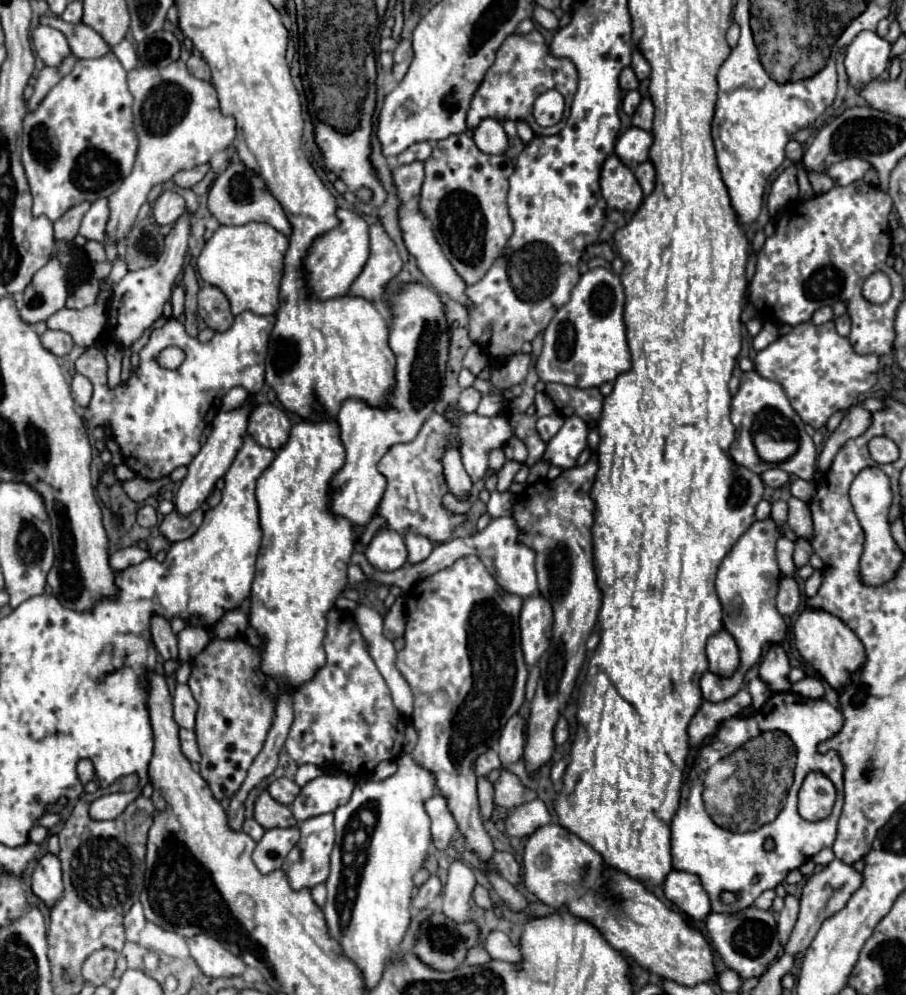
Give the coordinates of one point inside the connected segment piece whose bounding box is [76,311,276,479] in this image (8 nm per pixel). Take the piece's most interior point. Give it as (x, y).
(157, 418)

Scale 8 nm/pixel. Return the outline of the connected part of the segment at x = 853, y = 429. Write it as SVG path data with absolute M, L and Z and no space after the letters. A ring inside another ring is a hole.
M852 405L848 409L846 417L838 425L838 429L830 435L830 439L826 441L826 445L824 445L824 449L822 449L820 457L818 457L818 469L820 469L822 475L830 469L830 465L832 465L836 453L840 451L840 447L848 439L860 437L870 427L870 423L872 423L872 413L868 409L864 409L862 405Z

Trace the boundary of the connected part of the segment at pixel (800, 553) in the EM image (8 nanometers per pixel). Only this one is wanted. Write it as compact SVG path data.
M798 539L798 541L796 541L796 551L794 551L794 565L796 565L796 571L808 563L810 555L812 555L812 545L810 545L810 541Z

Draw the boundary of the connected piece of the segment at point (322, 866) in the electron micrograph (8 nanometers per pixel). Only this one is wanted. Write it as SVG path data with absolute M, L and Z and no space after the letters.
M326 813L326 815L310 817L298 825L300 839L282 863L282 869L286 871L292 889L302 889L302 887L312 889L314 885L326 881L330 873L330 851L334 847L334 823L332 821L334 821L334 815Z

